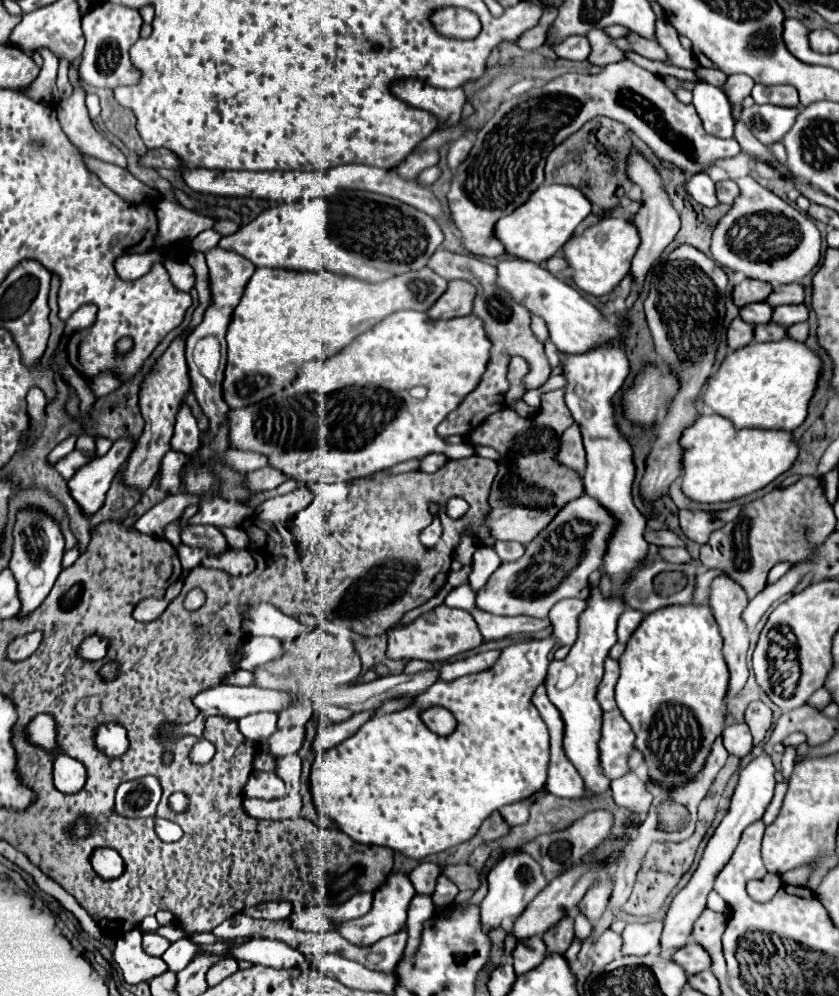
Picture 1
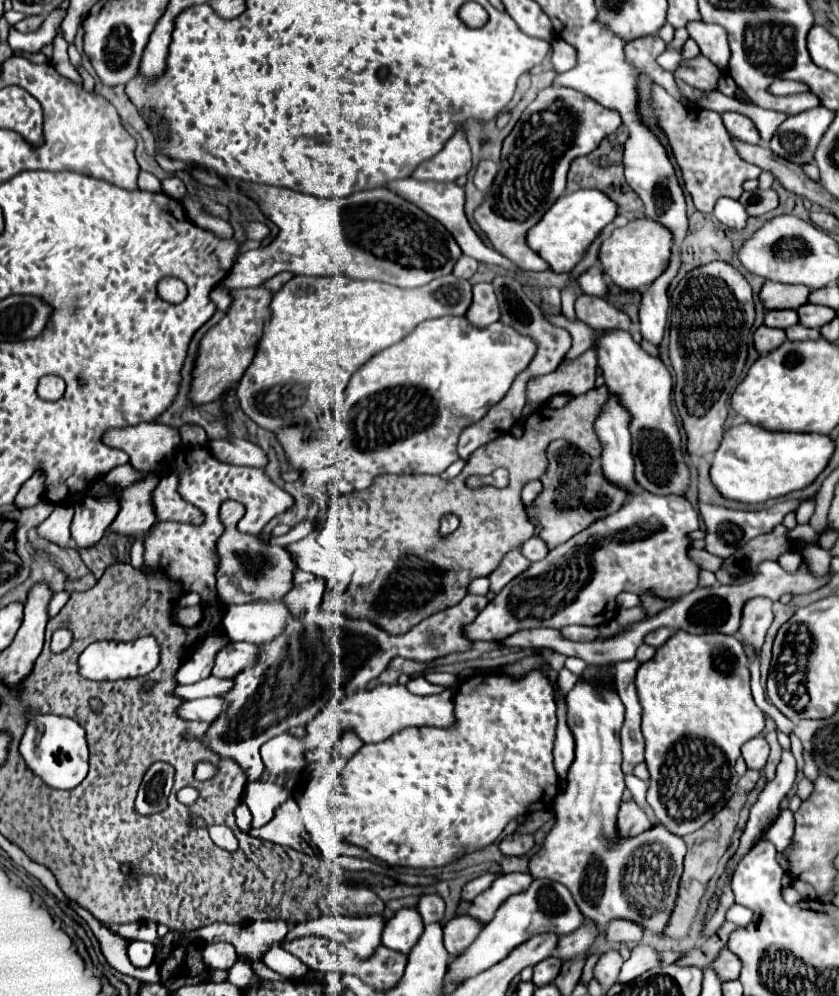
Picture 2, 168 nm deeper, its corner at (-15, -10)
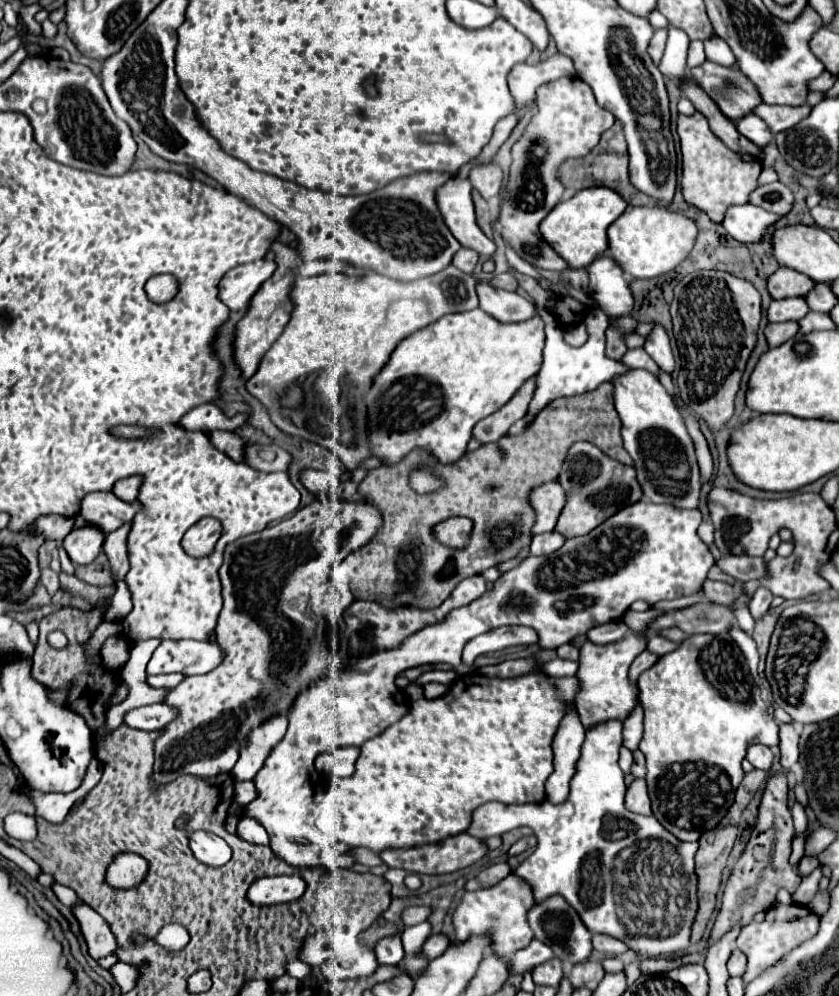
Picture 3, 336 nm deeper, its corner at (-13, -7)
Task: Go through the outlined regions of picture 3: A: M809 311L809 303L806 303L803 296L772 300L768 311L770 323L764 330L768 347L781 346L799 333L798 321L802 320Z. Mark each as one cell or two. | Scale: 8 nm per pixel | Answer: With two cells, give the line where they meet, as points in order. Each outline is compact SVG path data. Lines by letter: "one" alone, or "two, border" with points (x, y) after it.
A: two, border (797, 321), (783, 321), (770, 322)

